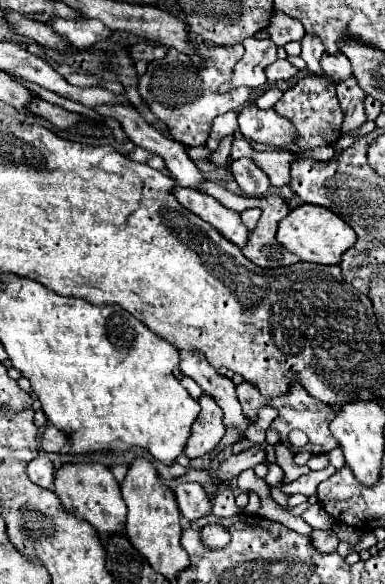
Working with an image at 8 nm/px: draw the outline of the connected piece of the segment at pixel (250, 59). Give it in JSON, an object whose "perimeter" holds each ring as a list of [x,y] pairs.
{"perimeter":[[[250,37],[244,41],[244,57],[236,63],[234,67],[234,77],[230,81],[230,85],[224,85],[222,89],[232,89],[232,87],[260,87],[266,83],[266,75],[264,69],[274,63],[276,57],[276,45],[274,41],[266,39],[256,39]]]}

